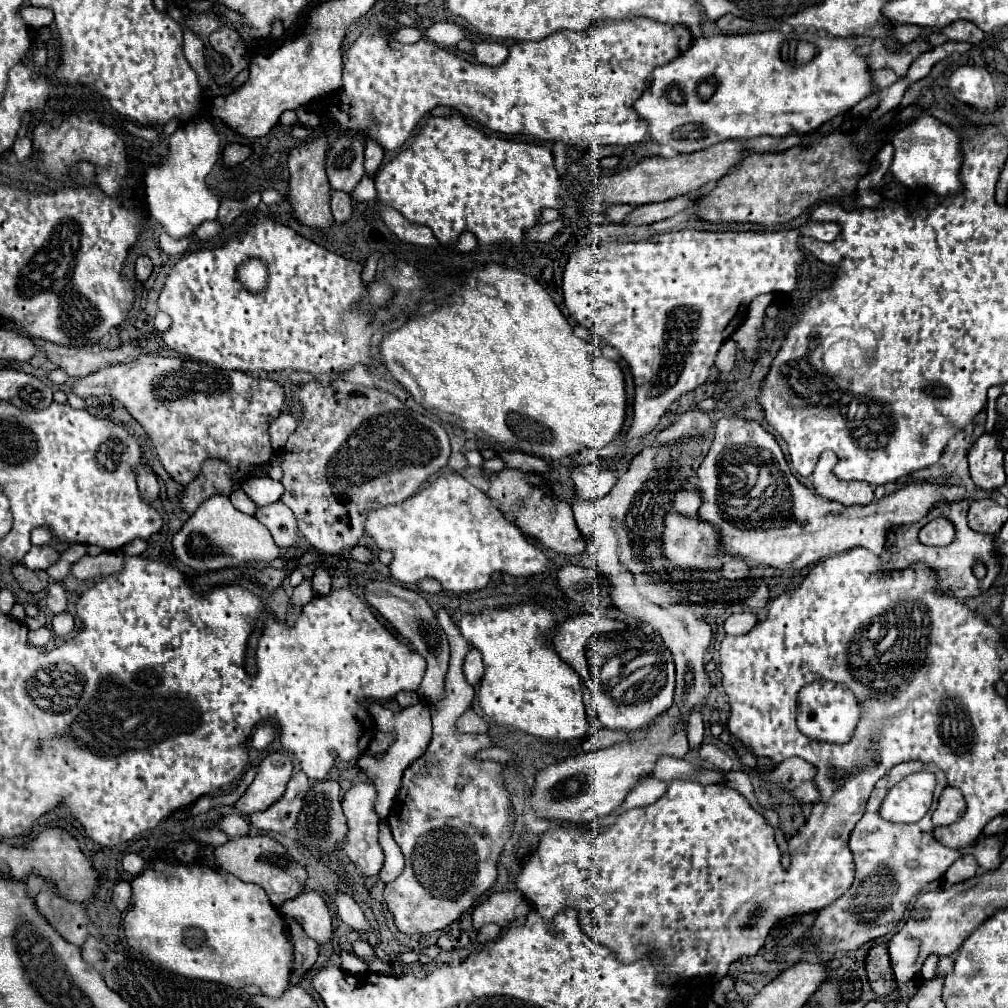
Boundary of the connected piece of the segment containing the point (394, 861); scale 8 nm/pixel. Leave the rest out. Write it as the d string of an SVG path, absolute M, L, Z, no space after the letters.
M381 822L380 824L378 841L382 851L384 851L384 857L386 857L384 867L382 867L378 877L380 877L382 883L392 883L404 869L404 857L402 857L400 847L394 841L390 829L388 829L387 822Z

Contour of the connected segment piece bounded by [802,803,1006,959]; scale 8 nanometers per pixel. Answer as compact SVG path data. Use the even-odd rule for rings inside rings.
M870 803L864 817L858 821L850 837L850 849L854 853L856 877L852 887L834 903L818 911L814 925L804 935L802 949L816 951L824 959L832 959L836 953L848 953L860 949L864 943L880 939L896 929L902 921L910 901L934 879L940 879L946 869L962 855L972 855L982 869L996 869L1002 863L1000 851L1006 841L1006 833L982 837L960 849L948 849L934 837L932 815L926 813L918 823L888 823L878 813L878 803ZM874 891L880 895L872 895Z

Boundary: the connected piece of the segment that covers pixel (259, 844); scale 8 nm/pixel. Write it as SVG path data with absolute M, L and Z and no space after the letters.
M256 835L256 837L234 837L234 839L228 839L224 845L216 847L214 851L216 855L216 865L226 871L226 873L232 873L234 877L238 877L240 881L246 881L246 883L256 883L260 885L270 903L272 905L280 905L282 901L288 901L288 899L294 899L300 891L304 891L304 883L306 883L306 869L296 863L290 853L274 839L266 837L266 835Z

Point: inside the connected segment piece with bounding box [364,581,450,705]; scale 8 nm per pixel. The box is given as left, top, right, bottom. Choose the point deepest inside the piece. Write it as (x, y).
(410, 614)

